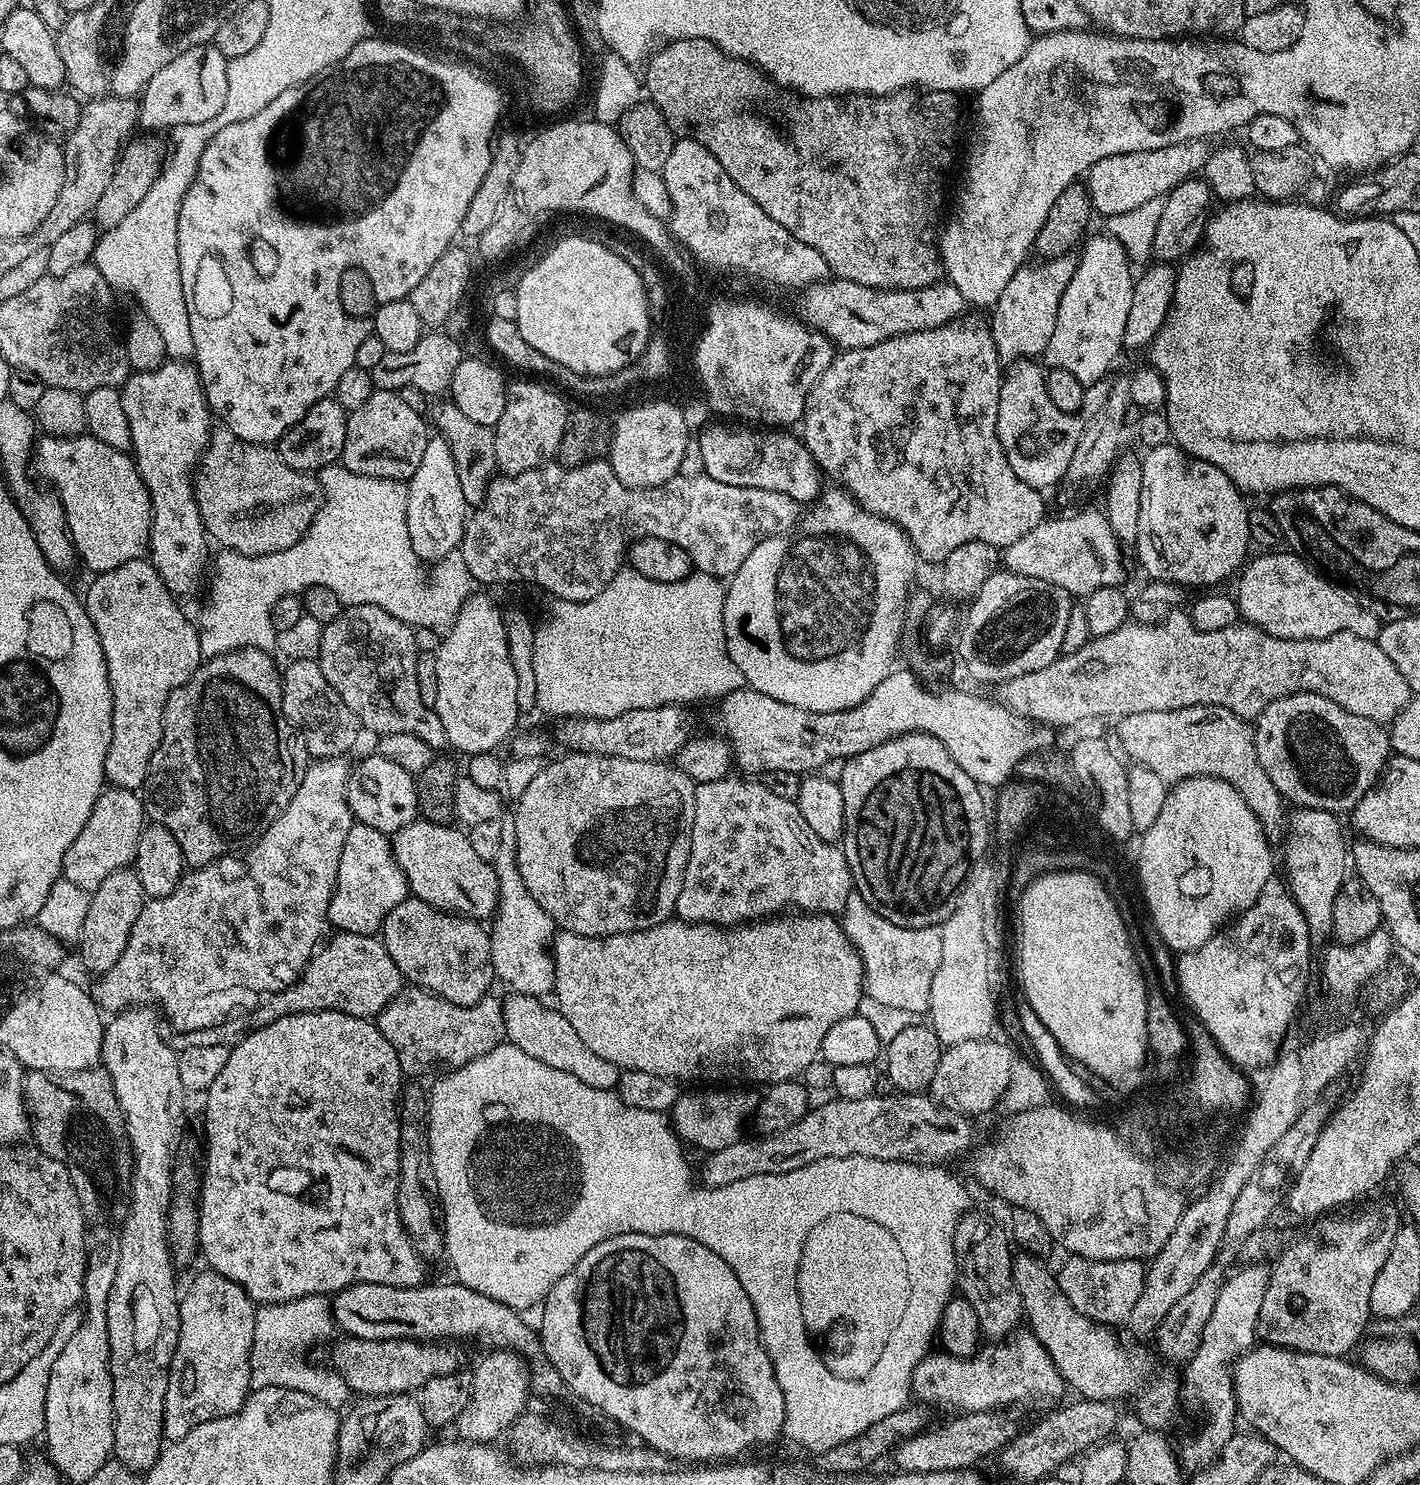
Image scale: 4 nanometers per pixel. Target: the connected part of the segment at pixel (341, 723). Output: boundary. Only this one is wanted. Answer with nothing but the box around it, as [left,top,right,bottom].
[282,659,362,757]

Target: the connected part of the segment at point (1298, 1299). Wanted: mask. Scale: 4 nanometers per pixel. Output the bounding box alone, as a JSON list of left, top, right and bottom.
[1256,1204,1402,1358]

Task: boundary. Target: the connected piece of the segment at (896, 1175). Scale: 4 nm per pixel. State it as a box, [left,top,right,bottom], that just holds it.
[427,1042,970,1454]

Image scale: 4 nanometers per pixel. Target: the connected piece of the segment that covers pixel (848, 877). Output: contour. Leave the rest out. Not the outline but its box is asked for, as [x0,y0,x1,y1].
[675,774,854,926]

